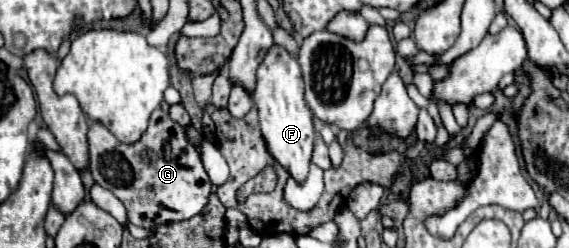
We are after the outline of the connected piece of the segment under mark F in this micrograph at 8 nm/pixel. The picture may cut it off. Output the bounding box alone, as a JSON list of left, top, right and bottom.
[252,45,314,185]

